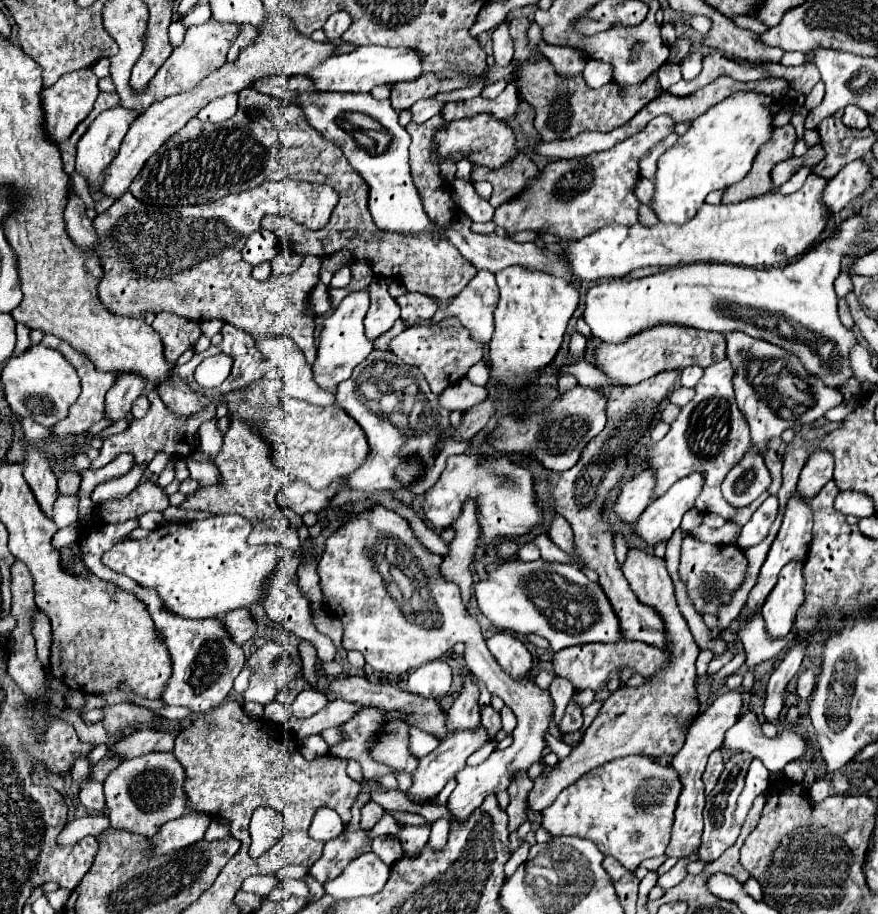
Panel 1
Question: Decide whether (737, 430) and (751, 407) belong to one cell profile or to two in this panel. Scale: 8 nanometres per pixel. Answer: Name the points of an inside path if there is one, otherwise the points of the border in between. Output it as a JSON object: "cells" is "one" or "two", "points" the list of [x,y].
{"cells":"two","points":[[734,386],[737,406],[748,422],[751,440],[754,444],[754,451],[749,452],[744,457]]}

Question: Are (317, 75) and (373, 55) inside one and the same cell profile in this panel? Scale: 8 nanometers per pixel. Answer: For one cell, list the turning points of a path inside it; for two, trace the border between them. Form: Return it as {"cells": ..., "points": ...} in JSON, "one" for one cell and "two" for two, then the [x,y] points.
{"cells":"one","points":[[364,68]]}

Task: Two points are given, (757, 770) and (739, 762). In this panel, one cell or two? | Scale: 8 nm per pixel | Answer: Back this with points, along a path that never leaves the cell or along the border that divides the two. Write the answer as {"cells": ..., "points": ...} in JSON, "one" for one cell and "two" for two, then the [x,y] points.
{"cells":"two","points":[[742,825],[735,820],[734,813],[738,808],[739,796],[744,792],[747,772],[754,759]]}

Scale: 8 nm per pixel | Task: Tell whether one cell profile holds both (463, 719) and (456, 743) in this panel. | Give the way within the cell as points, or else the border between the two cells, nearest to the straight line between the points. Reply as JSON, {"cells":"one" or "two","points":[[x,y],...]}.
{"cells":"two","points":[[449,734],[454,734],[455,732],[460,731],[476,731],[480,728],[481,725]]}

